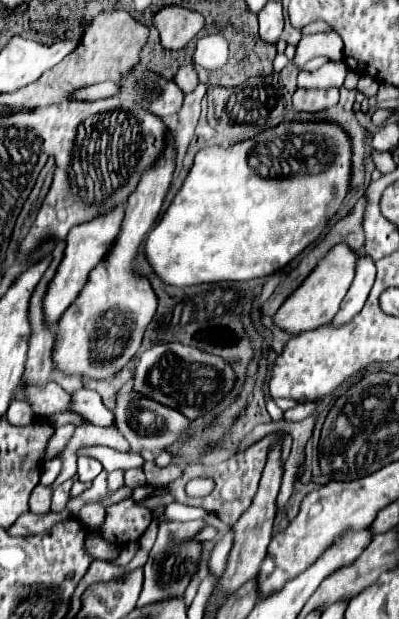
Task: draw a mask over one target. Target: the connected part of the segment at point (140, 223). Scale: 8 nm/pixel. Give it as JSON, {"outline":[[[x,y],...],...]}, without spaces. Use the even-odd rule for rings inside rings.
{"outline":[[[171,131],[167,137],[167,149],[163,151],[163,157],[155,163],[153,169],[143,173],[135,193],[129,197],[129,201],[125,205],[125,219],[121,223],[121,233],[119,233],[115,245],[111,247],[107,257],[103,257],[103,261],[89,273],[89,279],[87,279],[85,287],[81,289],[79,297],[63,313],[63,317],[57,323],[59,331],[55,333],[55,345],[53,345],[55,371],[61,371],[63,375],[77,375],[77,377],[87,377],[87,379],[107,379],[109,375],[119,373],[133,359],[133,355],[141,349],[147,325],[153,321],[155,311],[157,311],[157,295],[155,295],[149,279],[143,277],[141,273],[137,273],[133,265],[135,265],[139,245],[143,243],[147,231],[155,225],[155,221],[159,217],[165,193],[171,183],[173,169],[175,169],[175,145],[173,145],[173,131]]]}

